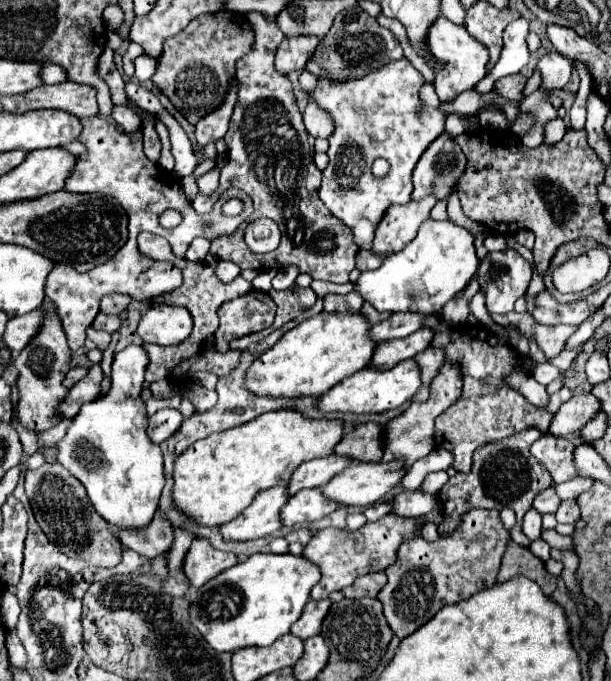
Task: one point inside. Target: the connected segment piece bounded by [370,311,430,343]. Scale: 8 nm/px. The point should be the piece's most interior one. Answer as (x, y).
(401, 324)

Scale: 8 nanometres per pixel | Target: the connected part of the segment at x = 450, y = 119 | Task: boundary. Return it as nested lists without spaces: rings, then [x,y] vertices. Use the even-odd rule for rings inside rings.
[[[448,115],[446,117],[446,133],[450,133],[452,137],[456,137],[462,131],[464,131],[464,121],[458,115]]]

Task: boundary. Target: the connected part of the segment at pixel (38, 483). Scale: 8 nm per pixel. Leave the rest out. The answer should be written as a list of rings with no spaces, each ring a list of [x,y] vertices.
[[[46,463],[26,471],[24,487],[40,529],[64,555],[84,559],[94,567],[116,567],[120,563],[122,543],[118,535],[104,519],[100,519],[100,515],[96,515],[96,511],[92,511],[92,503],[88,503],[88,495],[84,495],[84,485],[80,485],[70,471],[60,467],[60,463]]]

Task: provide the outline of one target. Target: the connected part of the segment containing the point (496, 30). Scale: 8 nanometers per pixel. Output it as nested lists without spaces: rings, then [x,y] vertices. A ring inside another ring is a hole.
[[[486,1],[474,3],[466,11],[466,31],[488,47],[490,63],[488,75],[499,59],[503,48],[502,35],[506,25],[520,17],[516,9],[496,9]]]

